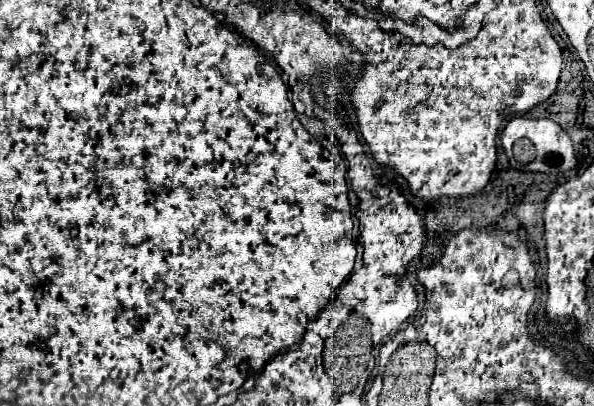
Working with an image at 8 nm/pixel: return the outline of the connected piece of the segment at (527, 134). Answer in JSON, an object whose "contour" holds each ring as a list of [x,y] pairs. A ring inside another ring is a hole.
{"contour":[[[513,118],[503,136],[501,136],[501,142],[503,142],[503,148],[505,148],[505,154],[509,156],[509,162],[513,168],[519,168],[523,172],[539,172],[539,174],[559,174],[559,172],[567,172],[567,170],[573,170],[577,166],[577,158],[575,158],[575,150],[573,150],[573,142],[569,138],[569,134],[559,126],[555,124],[553,120],[529,120],[529,118]],[[519,138],[529,138],[533,142],[533,146],[537,148],[537,158],[527,164],[527,166],[519,166],[513,158],[513,142],[519,140]]]}

